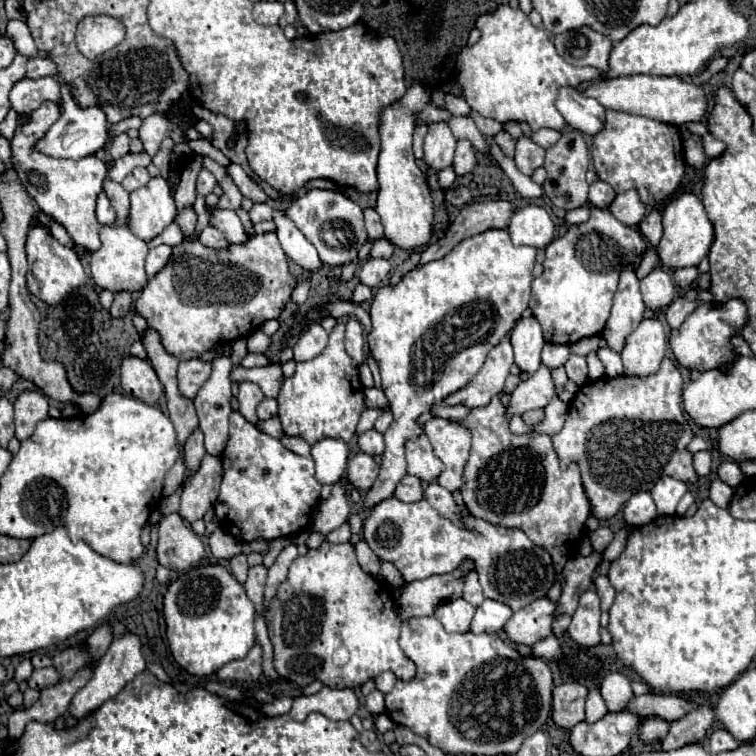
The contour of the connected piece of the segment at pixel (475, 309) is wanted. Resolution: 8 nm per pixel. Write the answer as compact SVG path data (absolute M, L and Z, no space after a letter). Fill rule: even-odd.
M490 229L464 239L440 261L430 261L424 267L414 267L396 287L384 285L378 289L370 309L372 333L366 339L380 367L382 389L390 401L394 423L384 433L386 451L382 455L378 479L364 497L364 509L372 509L380 501L390 499L394 495L396 483L406 475L404 443L408 439L416 439L422 433L422 427L416 423L418 415L426 413L434 403L442 403L450 393L464 387L480 371L488 351L498 345L500 339L504 339L522 317L530 299L534 259L534 247L516 247L510 241L506 229Z

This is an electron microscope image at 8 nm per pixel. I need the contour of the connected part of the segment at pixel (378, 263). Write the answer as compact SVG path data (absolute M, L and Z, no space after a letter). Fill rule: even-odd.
M368 259L358 273L360 283L368 287L378 287L390 275L390 263L386 259Z

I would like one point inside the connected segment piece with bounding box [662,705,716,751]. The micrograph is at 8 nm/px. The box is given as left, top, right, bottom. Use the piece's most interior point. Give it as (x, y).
(692, 728)

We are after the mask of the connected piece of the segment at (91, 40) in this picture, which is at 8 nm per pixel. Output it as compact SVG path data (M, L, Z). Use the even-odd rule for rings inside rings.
M90 15L78 23L76 45L86 59L96 59L124 41L126 27L120 19L108 15Z

